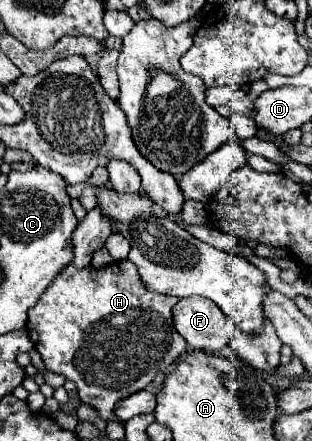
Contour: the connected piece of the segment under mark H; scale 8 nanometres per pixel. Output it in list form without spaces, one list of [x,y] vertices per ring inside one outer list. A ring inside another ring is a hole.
[[[128,259],[114,261],[100,269],[92,265],[82,269],[68,265],[64,275],[60,275],[60,279],[56,279],[56,283],[52,283],[52,287],[48,287],[48,291],[44,291],[44,295],[28,311],[26,327],[46,369],[74,381],[80,401],[96,407],[104,421],[118,421],[112,413],[114,405],[126,395],[144,389],[156,373],[164,373],[176,361],[176,355],[186,351],[182,335],[172,325],[172,307],[176,303],[178,297],[148,291],[136,271],[136,265]]]

